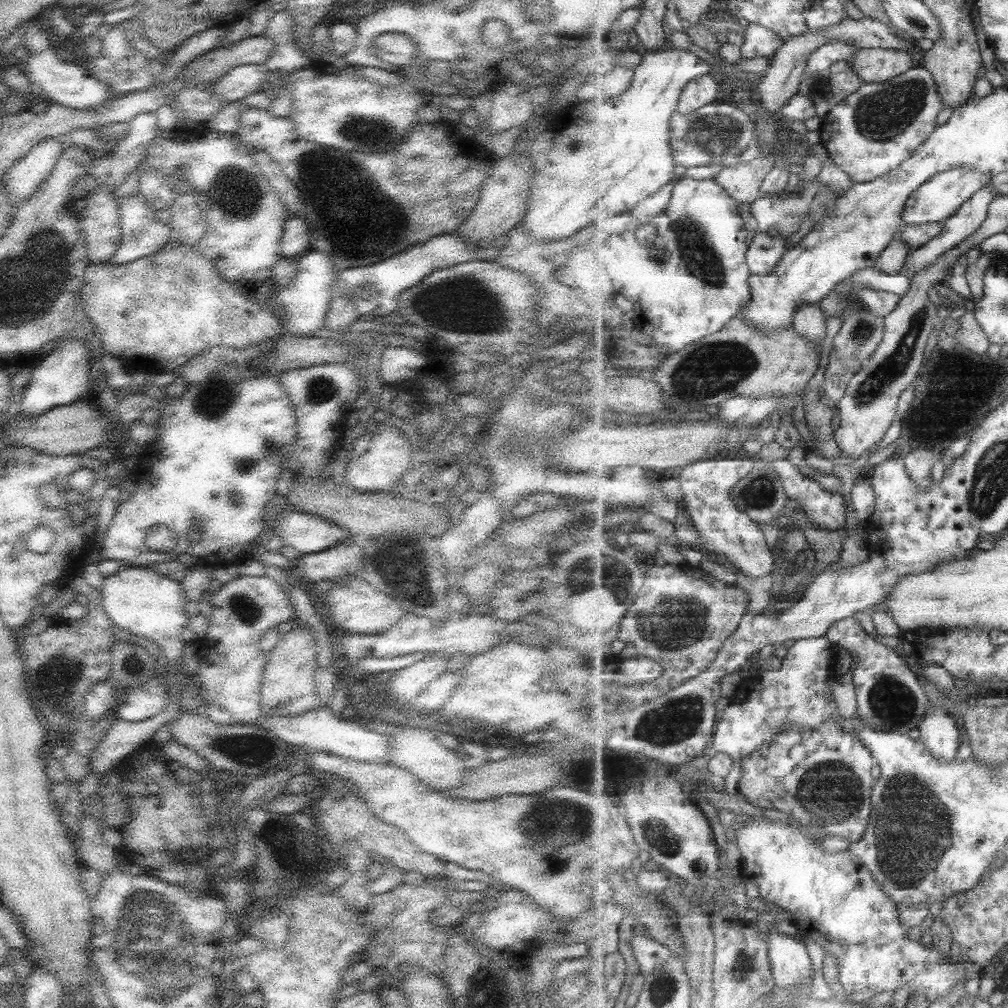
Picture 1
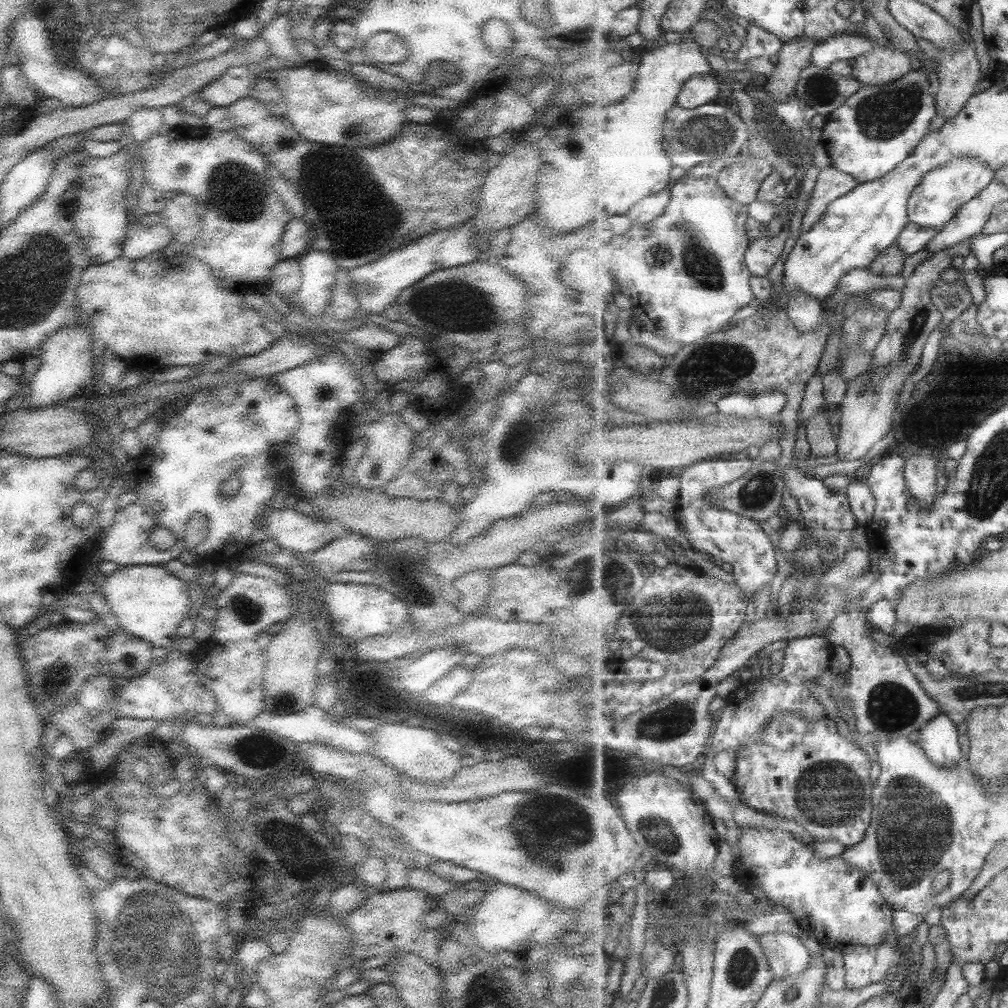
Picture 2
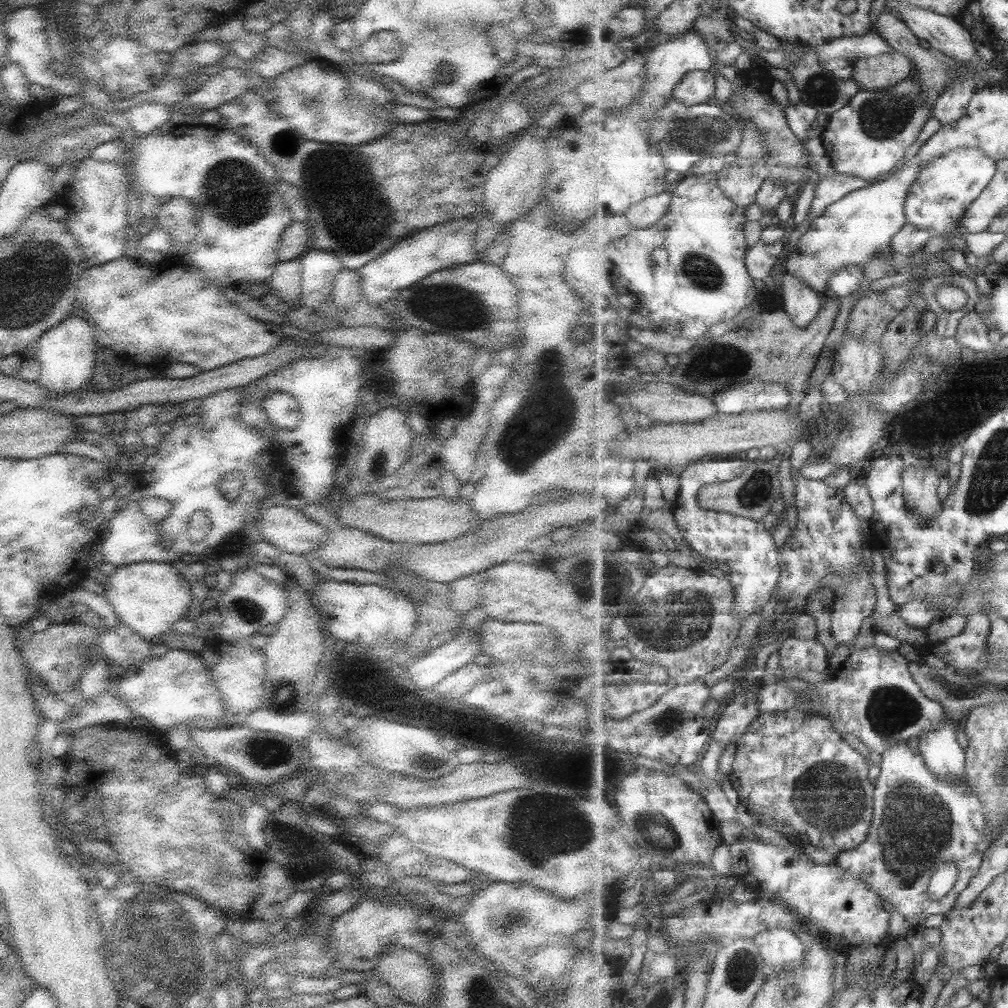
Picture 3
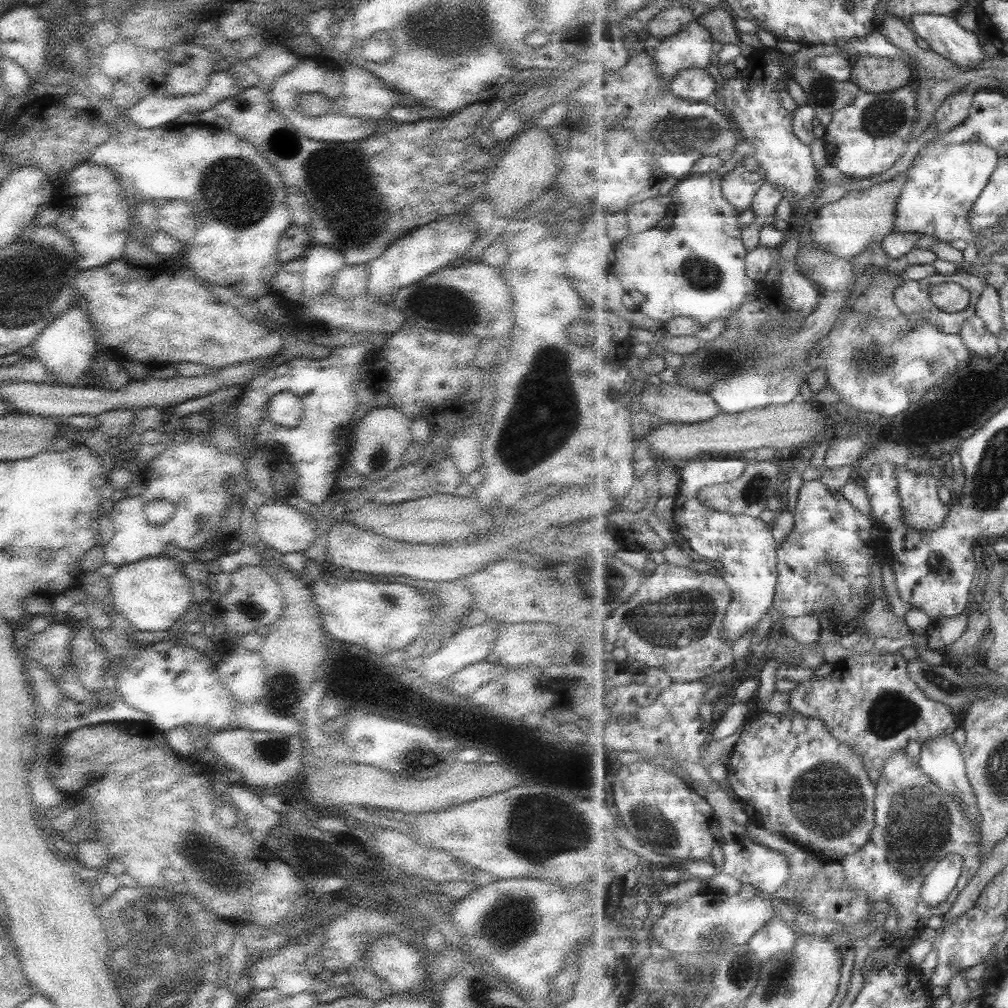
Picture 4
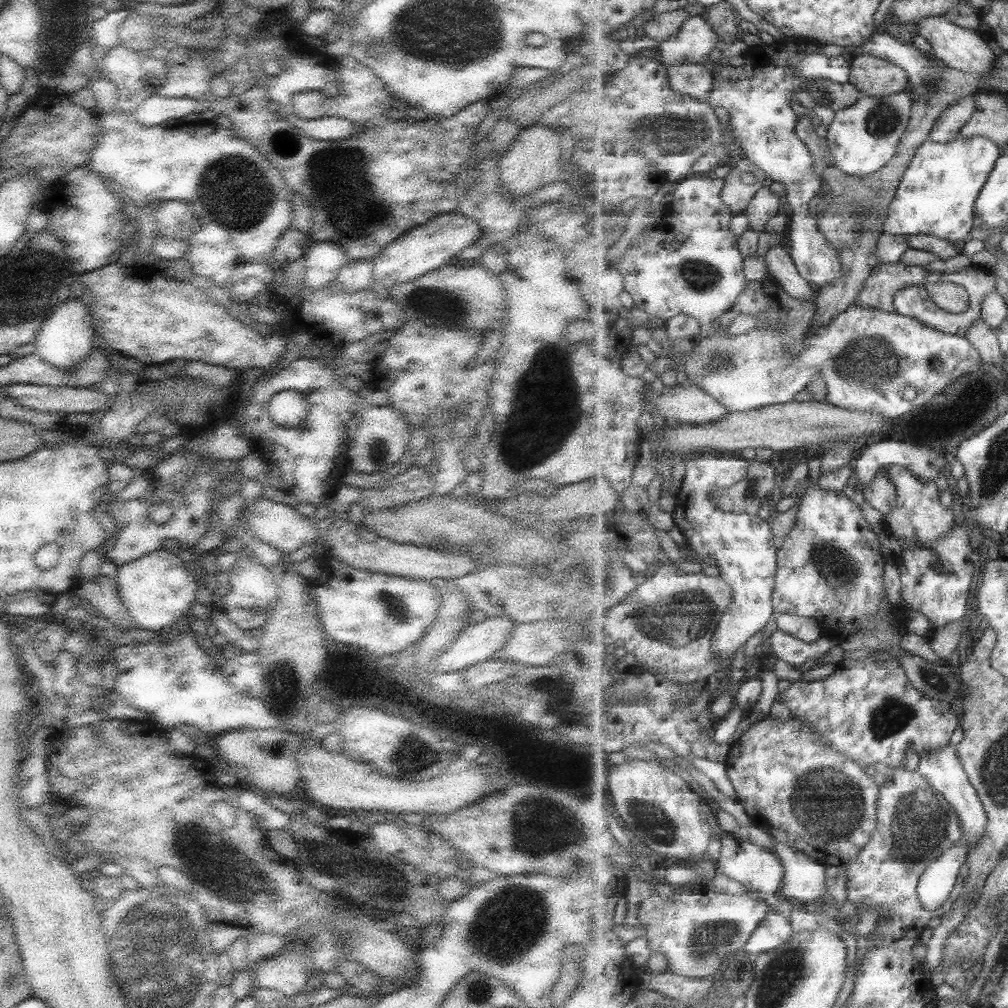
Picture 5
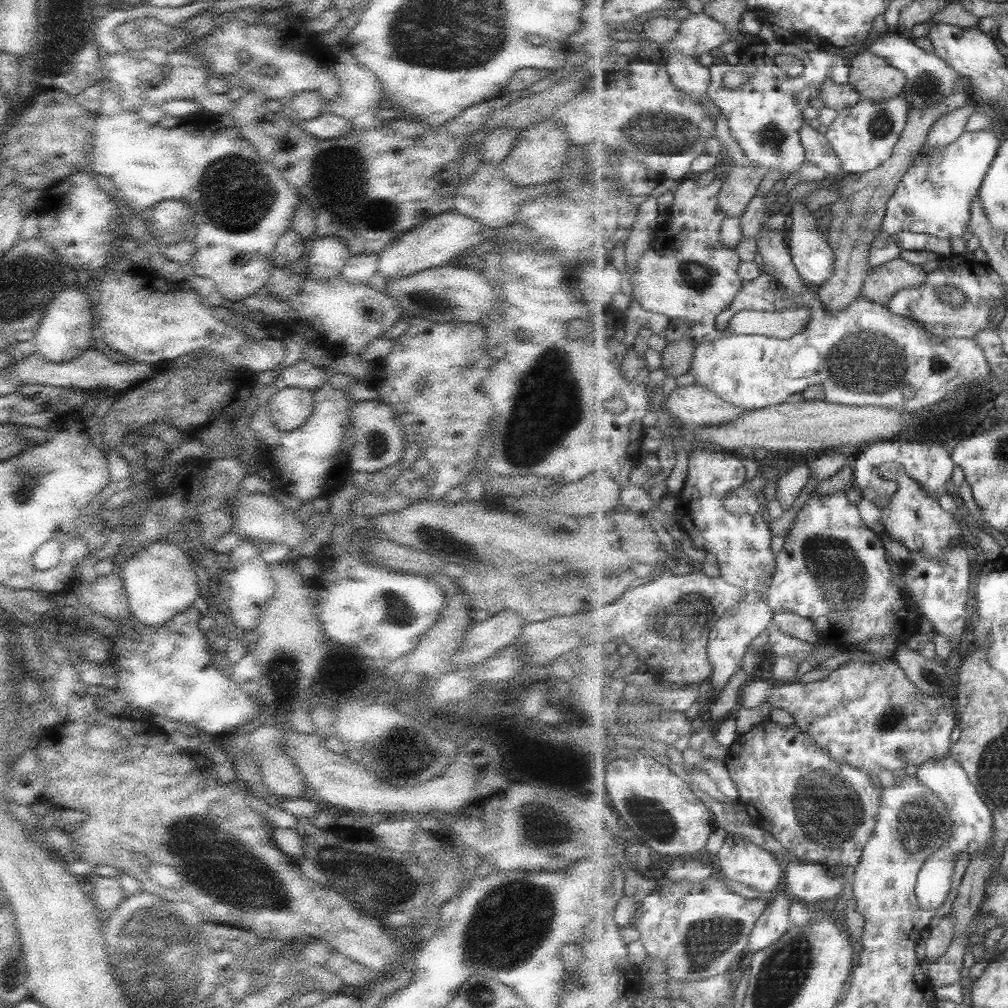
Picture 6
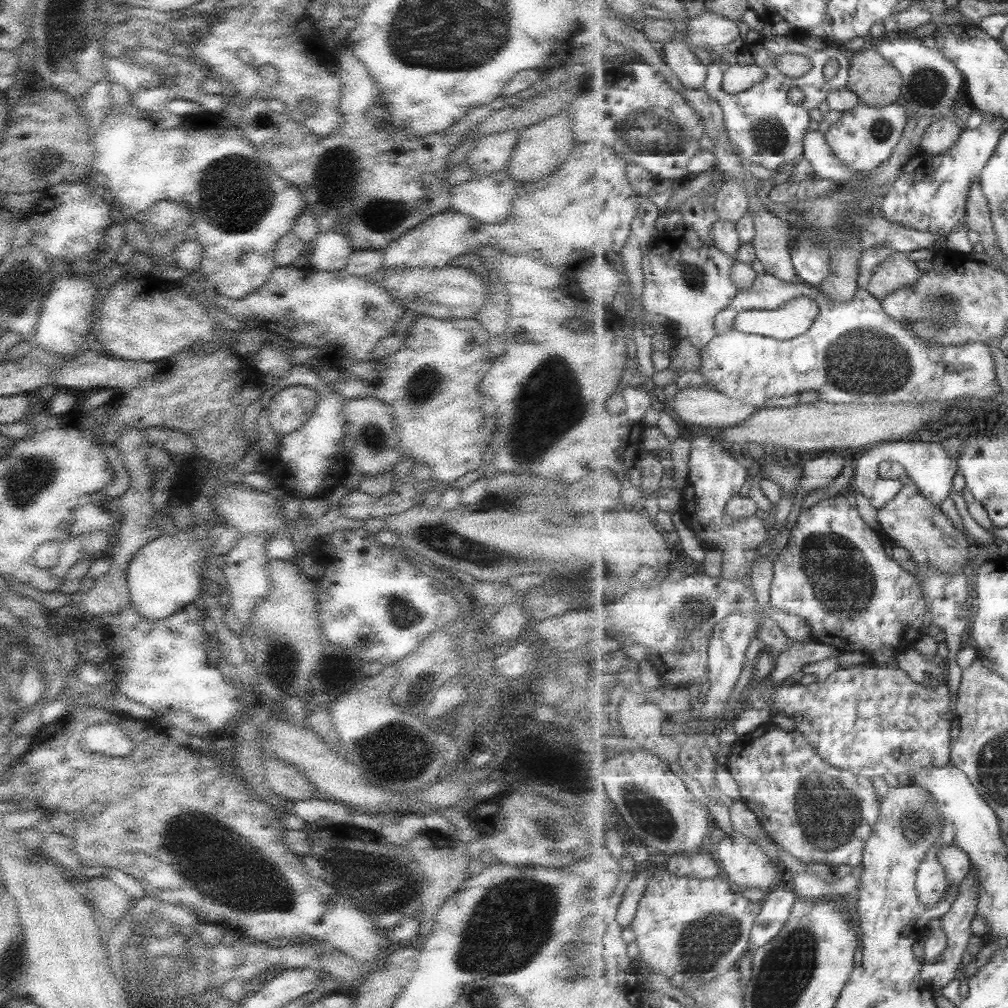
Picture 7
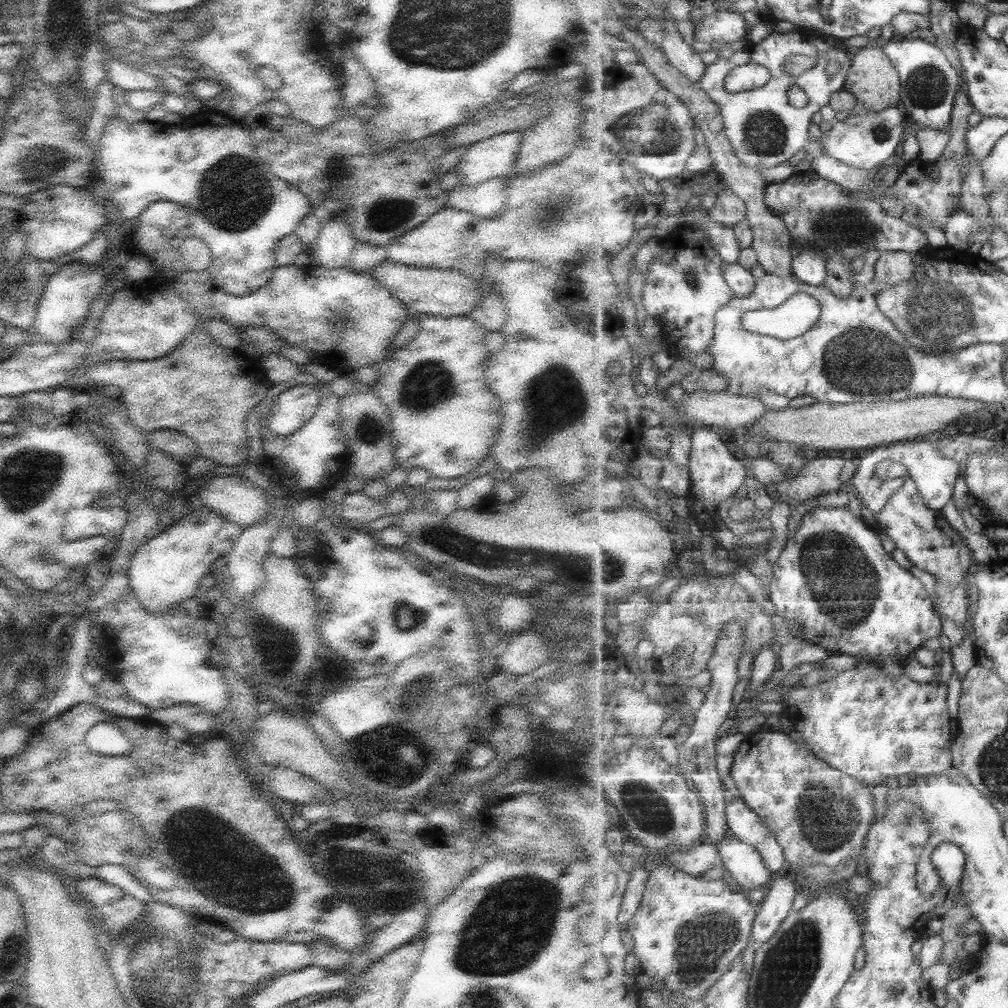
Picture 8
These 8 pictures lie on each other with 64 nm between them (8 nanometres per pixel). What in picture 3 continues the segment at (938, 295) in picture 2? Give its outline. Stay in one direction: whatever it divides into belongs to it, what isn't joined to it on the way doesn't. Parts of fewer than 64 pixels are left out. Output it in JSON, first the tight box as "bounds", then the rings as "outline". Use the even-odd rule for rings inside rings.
{"bounds":[885,274,983,338],"outline":[[[948,274],[946,277],[934,277],[924,281],[920,286],[906,282],[898,287],[890,287],[885,291],[885,297],[899,311],[908,310],[913,304],[913,292],[919,288],[921,296],[927,300],[929,307],[937,314],[936,331],[940,336],[953,338],[960,329],[960,322],[970,312],[976,310],[976,305],[983,299],[980,296],[981,290],[972,277],[966,277],[964,274]],[[954,285],[963,288],[970,295],[969,303],[966,308],[957,313],[951,313],[939,303],[937,292],[944,286]]]}

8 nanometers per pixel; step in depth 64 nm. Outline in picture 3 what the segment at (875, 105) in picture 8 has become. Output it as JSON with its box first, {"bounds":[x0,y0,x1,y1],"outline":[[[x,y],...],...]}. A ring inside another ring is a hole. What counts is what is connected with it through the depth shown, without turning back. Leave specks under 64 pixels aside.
{"bounds":[853,50,916,90],"outline":[[[894,50],[882,56],[855,61],[853,80],[867,90],[882,90],[904,82],[916,73],[914,61]]]}

